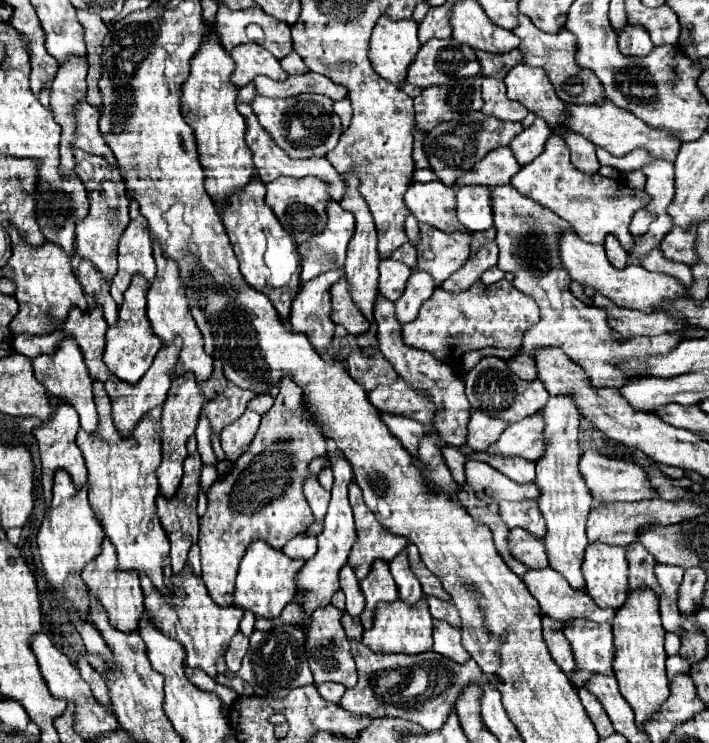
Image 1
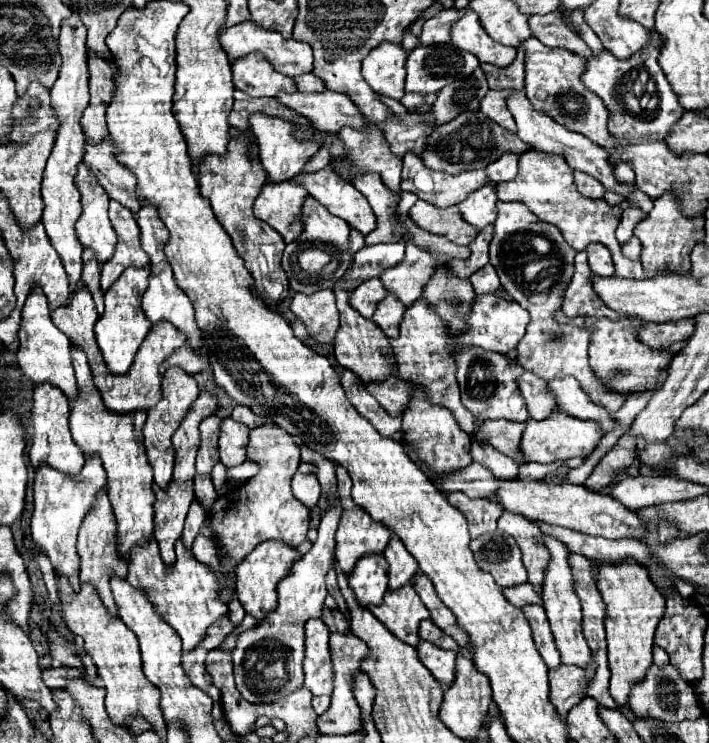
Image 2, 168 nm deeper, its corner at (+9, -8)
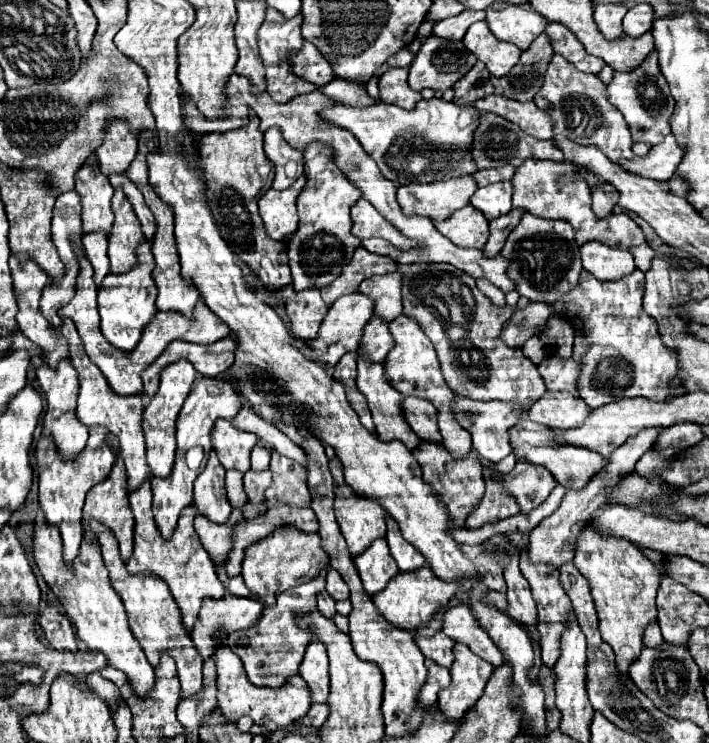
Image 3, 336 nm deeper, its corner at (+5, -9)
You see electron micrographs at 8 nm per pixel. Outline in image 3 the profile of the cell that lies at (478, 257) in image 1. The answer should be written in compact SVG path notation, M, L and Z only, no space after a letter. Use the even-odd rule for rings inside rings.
M512 209L510 213L506 213L506 215L490 221L490 237L488 237L488 243L482 249L486 257L494 257L494 255L500 253L500 249L502 249L506 237L508 237L508 233L520 221L522 213L524 213L524 209Z

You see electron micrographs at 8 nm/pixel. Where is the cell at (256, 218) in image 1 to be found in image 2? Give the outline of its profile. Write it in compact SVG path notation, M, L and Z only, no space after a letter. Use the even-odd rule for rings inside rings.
M240 136L238 140L230 138L226 156L206 156L206 160L202 160L202 164L198 166L200 192L204 198L210 200L214 216L222 224L226 234L232 238L238 256L244 260L256 282L260 282L260 246L272 244L276 252L282 252L286 244L280 234L276 234L268 224L264 224L252 214L254 200L266 184L266 170L258 160L250 160L250 156L246 156L246 148L250 148L250 144L246 144L246 140L242 140Z

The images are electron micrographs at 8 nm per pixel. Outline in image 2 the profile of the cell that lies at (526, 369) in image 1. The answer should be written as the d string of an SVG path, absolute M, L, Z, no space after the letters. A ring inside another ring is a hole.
M524 372L520 376L520 392L526 400L532 420L544 420L546 416L552 416L554 410L558 410L558 404L554 404L554 398L550 396L548 382L532 372Z

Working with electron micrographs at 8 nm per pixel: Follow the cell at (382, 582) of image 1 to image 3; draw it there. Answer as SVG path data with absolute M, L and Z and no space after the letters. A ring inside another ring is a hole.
M374 541L370 549L362 553L362 557L354 559L354 563L368 595L380 593L394 573L398 573L398 567L386 549L386 541Z

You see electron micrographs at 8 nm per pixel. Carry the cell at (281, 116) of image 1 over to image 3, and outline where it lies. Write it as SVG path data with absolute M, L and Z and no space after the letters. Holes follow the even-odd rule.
M270 127L264 133L264 151L276 169L276 177L272 183L274 189L290 187L296 181L296 177L304 173L302 151L290 149L290 145L286 145L278 127Z

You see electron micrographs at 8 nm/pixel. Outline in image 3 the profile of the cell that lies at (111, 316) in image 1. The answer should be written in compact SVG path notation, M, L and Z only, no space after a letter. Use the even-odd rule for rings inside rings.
M86 233L82 237L82 245L84 245L88 261L94 267L96 287L100 287L102 279L110 271L110 267L108 267L108 237L104 233Z

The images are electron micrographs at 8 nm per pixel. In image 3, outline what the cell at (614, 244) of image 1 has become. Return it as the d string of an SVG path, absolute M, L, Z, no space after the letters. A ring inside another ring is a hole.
M590 241L582 245L580 253L582 253L584 269L590 271L598 281L626 277L636 269L634 255L630 251L614 249L600 241Z

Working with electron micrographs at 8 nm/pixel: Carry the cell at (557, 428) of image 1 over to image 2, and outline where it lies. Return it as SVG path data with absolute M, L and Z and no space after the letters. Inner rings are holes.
M544 536L544 542L552 556L550 566L546 570L546 578L544 578L544 610L546 610L548 622L550 622L550 628L554 634L554 642L560 652L560 660L562 660L562 664L578 664L578 666L590 664L592 654L590 654L590 648L582 634L582 610L580 610L580 600L572 588L572 572L568 566L568 548L550 536Z

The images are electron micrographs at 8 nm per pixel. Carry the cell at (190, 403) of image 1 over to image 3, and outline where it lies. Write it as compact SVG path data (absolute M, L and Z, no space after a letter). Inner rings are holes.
M186 359L170 363L160 373L160 389L156 391L156 395L150 399L150 403L144 409L142 427L144 427L144 437L146 437L148 465L150 465L154 477L168 477L172 473L174 451L176 451L176 419L178 419L178 413L180 413L186 397L192 391L196 377L198 377L196 369Z

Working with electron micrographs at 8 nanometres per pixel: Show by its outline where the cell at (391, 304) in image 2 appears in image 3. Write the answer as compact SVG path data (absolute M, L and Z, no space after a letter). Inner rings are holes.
M374 315L362 335L362 345L360 345L362 353L370 353L370 357L374 357L374 361L384 361L386 353L392 347L394 347L394 339L388 329L388 323L380 315Z

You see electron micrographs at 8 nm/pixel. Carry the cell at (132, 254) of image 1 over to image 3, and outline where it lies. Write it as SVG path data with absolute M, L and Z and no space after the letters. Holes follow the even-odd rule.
M114 193L112 197L112 209L114 209L114 225L108 235L110 247L108 247L108 257L110 257L110 273L126 273L138 263L136 249L146 241L138 217L134 217L134 209L122 193Z

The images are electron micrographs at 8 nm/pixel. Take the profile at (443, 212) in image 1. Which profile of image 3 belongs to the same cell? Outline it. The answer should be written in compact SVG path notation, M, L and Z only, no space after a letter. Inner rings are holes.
M472 205L458 209L444 221L434 221L434 227L460 247L482 249L488 241L488 221Z

